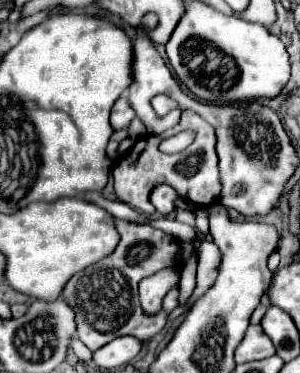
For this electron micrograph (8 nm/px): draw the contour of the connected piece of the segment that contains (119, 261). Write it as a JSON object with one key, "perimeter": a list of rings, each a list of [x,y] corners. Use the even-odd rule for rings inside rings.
{"perimeter":[[[120,220],[116,228],[120,232],[120,244],[116,246],[116,250],[98,264],[74,274],[62,292],[66,302],[76,312],[78,336],[90,350],[98,350],[118,336],[152,338],[164,328],[168,314],[178,306],[180,292],[178,288],[172,288],[170,296],[166,296],[164,308],[152,318],[146,316],[138,304],[138,282],[164,268],[178,270],[176,256],[180,252],[180,242],[152,226],[140,226]]]}

